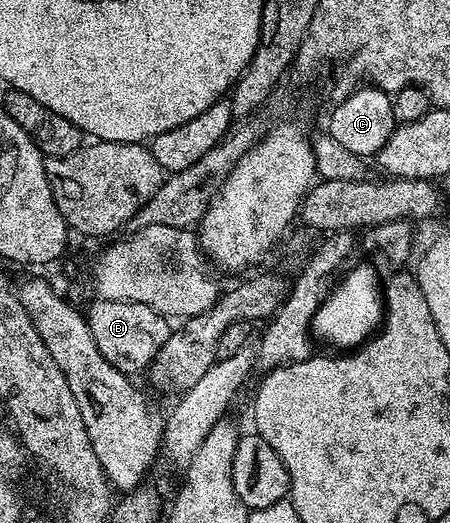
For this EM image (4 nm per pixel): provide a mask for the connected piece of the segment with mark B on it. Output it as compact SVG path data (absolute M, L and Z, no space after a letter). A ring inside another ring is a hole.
M96 298L95 304L85 311L87 325L97 341L97 349L101 349L101 357L109 361L119 372L128 377L135 377L138 371L152 366L157 353L165 345L171 335L172 324L164 316L159 315L149 305L140 303L122 303Z

